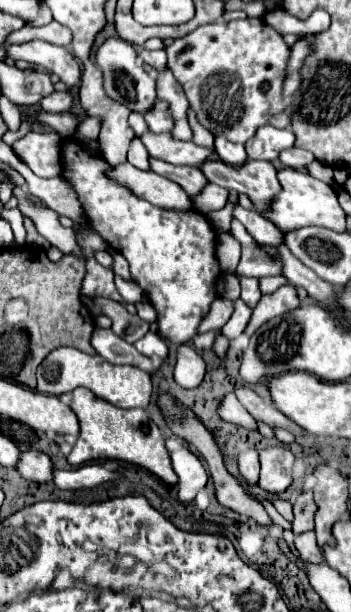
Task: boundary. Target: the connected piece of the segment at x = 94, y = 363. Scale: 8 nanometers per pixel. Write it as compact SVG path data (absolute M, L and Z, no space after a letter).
M56 348L54 352L50 352L38 366L36 378L36 390L42 394L60 396L64 392L72 392L78 386L84 386L92 390L98 398L104 398L118 408L146 408L152 400L152 380L148 372L136 366L114 366L96 354L92 356L76 348Z

